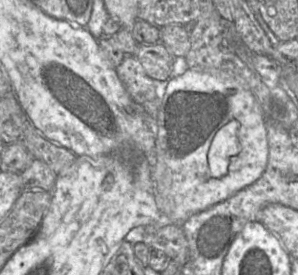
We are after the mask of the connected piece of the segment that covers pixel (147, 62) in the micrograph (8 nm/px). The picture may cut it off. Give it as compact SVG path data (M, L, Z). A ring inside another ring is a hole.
M161 42L144 45L139 44L136 53L133 54L141 63L146 74L155 80L165 81L169 78L174 56Z

